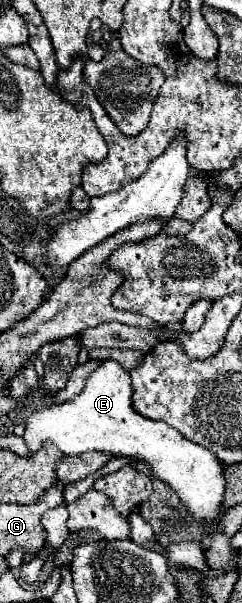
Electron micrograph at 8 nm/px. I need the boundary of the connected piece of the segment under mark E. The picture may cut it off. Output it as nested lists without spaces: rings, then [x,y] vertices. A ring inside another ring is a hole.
[[[104,360],[88,376],[84,390],[74,400],[38,408],[26,418],[24,440],[26,440],[26,446],[30,448],[30,454],[36,454],[46,442],[52,442],[64,456],[78,456],[78,454],[96,450],[96,452],[108,452],[108,454],[114,454],[114,456],[128,456],[128,458],[134,458],[134,460],[142,460],[142,462],[152,466],[154,474],[160,480],[164,480],[166,484],[170,484],[178,492],[182,504],[188,506],[194,520],[198,520],[202,524],[212,524],[214,520],[218,520],[218,514],[220,514],[218,508],[222,504],[222,494],[224,494],[224,476],[222,476],[220,460],[214,454],[210,454],[206,448],[186,440],[170,424],[150,420],[150,418],[142,416],[140,412],[136,412],[134,406],[132,406],[132,394],[134,394],[134,390],[132,390],[130,374],[118,362]]]

